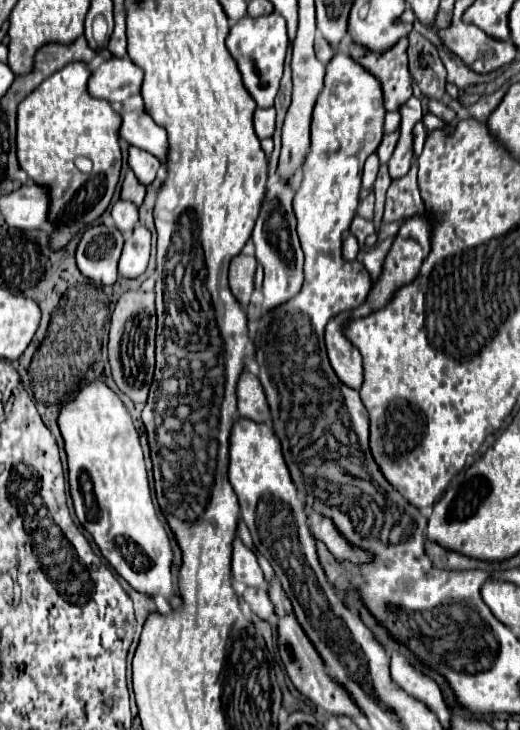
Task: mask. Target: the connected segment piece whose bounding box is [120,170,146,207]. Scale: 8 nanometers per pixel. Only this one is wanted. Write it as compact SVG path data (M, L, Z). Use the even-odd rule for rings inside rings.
M132 170L126 173L126 179L124 179L124 185L122 185L122 193L120 193L121 199L128 199L132 201L134 205L142 205L144 201L144 195L146 195L146 186L142 185L136 177Z

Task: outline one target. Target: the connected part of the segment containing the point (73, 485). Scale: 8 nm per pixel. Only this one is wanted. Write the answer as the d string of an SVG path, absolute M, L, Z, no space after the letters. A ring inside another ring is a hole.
M100 379L88 381L78 395L64 403L58 411L58 427L64 439L64 449L68 457L68 483L70 495L74 499L76 517L80 519L82 527L94 537L100 553L106 561L140 593L144 595L164 595L166 599L172 597L172 575L170 575L170 561L172 549L168 535L162 523L156 517L156 509L150 497L150 483L148 471L144 465L144 455L138 439L138 431L128 415L120 397Z

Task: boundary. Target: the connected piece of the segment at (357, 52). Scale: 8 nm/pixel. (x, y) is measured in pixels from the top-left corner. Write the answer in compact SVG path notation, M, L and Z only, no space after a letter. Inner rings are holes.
M404 37L394 49L386 49L386 53L370 53L370 49L362 49L362 45L350 41L348 53L380 79L386 109L396 111L412 97L412 77L408 71L408 57L404 55Z

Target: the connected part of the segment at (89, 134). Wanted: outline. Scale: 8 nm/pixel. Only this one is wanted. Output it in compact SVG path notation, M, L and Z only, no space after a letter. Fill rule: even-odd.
M70 63L64 69L56 71L52 77L48 77L18 107L18 137L16 137L18 163L36 185L48 189L50 193L48 221L60 227L68 227L66 241L70 241L70 237L74 237L76 233L82 233L86 225L96 221L108 209L122 169L122 151L118 145L120 115L112 111L108 101L90 97L90 93L86 91L88 77L90 69L84 63ZM76 157L88 157L92 161L94 169L90 175L84 175L76 169L74 165Z

